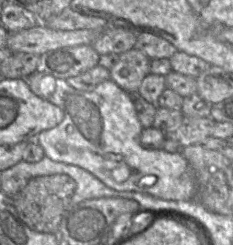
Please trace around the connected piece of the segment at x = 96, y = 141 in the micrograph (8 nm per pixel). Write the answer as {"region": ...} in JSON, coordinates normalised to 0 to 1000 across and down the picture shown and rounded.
{"region":[[[163,290],[103,327],[150,388],[249,433],[275,461],[258,506],[155,559],[193,637],[335,678],[502,780],[575,780],[738,820],[837,812],[845,759],[807,657],[768,620],[627,604],[605,588],[614,514],[571,392],[481,322],[429,339],[395,371],[330,367],[283,327]]]}

